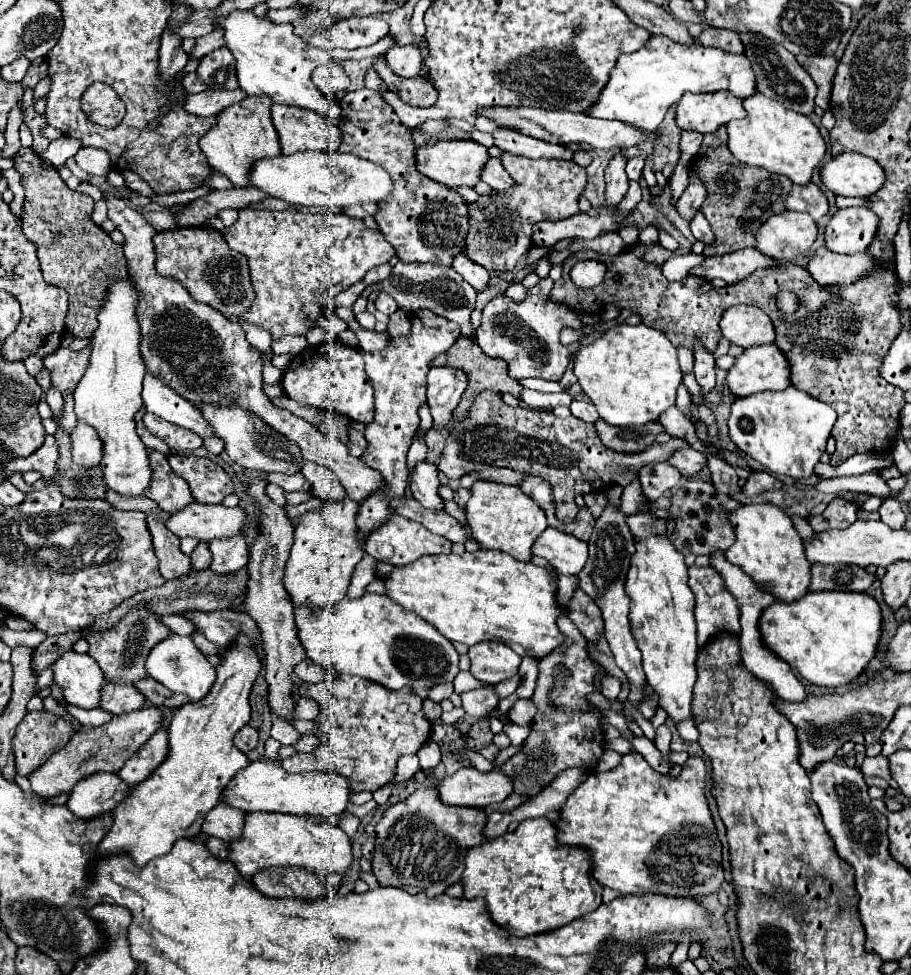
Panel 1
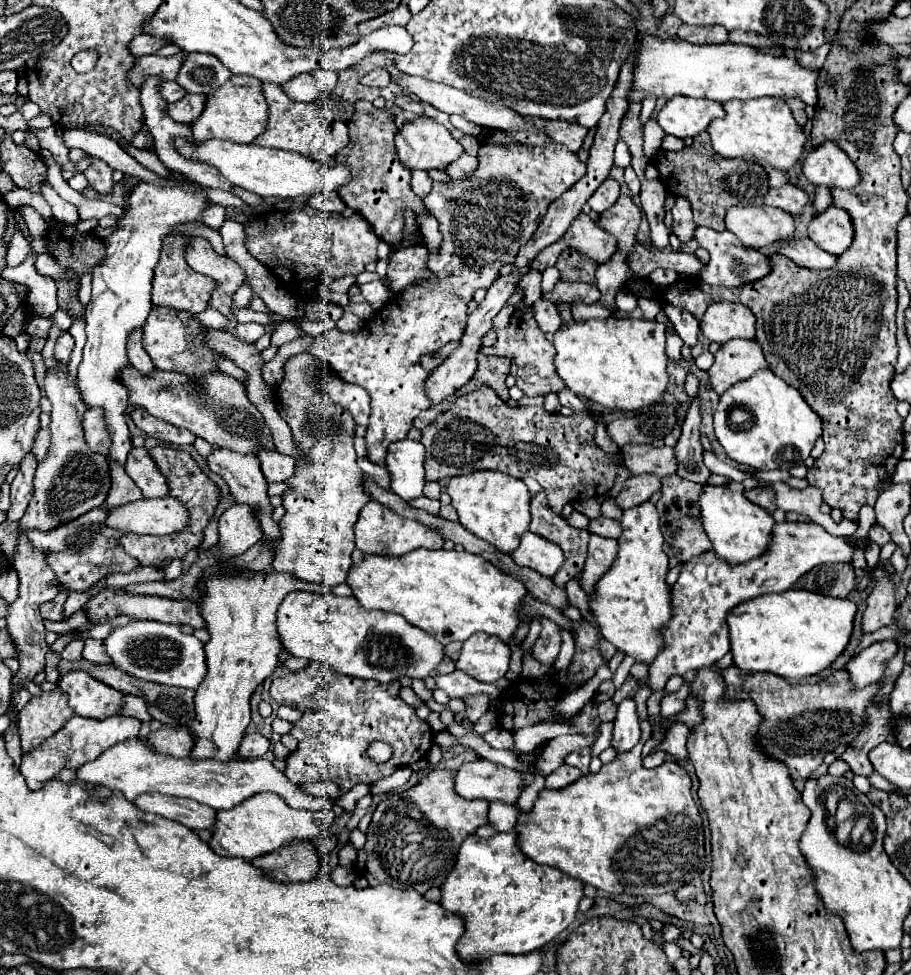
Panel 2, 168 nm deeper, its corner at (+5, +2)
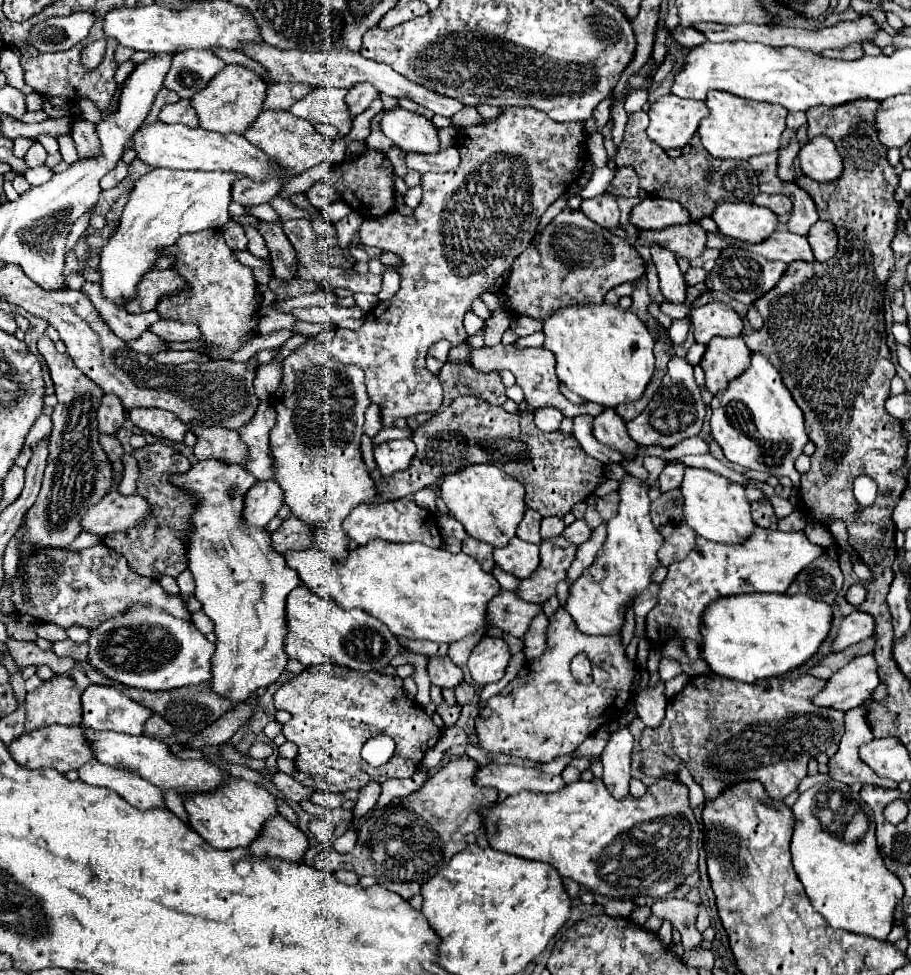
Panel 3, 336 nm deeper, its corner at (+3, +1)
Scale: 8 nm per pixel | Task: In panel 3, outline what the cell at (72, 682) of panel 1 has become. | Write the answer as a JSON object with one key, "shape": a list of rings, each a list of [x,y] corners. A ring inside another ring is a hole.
{"shape":[[[92,684],[82,692],[82,722],[92,730],[114,730],[124,734],[142,734],[144,722],[152,712],[138,702],[130,700],[122,692],[112,686],[98,686]]]}

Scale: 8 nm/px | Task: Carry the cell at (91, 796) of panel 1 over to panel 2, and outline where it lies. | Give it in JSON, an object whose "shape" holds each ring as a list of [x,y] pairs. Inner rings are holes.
{"shape":[[[126,739],[106,753],[102,753],[96,761],[90,761],[78,769],[78,779],[96,783],[100,789],[94,791],[94,797],[108,799],[112,791],[120,791],[128,801],[134,801],[134,797],[142,793],[164,793],[170,797],[186,797],[198,803],[204,803],[216,811],[220,809],[232,809],[234,805],[240,805],[244,799],[262,793],[272,791],[284,797],[284,801],[294,809],[328,809],[334,805],[330,797],[314,797],[304,791],[300,791],[298,785],[292,785],[284,773],[280,773],[270,761],[266,759],[242,759],[242,761],[212,761],[212,759],[194,759],[184,757],[176,759],[164,753],[156,753],[150,743],[142,739]]]}

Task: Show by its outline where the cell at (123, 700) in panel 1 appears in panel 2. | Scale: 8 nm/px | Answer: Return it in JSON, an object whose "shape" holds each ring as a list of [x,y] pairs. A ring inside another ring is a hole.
{"shape":[[[126,695],[124,697],[124,709],[122,709],[122,715],[124,717],[134,717],[142,723],[150,723],[152,717],[146,709],[146,703],[140,699],[140,697],[132,697],[132,695]]]}

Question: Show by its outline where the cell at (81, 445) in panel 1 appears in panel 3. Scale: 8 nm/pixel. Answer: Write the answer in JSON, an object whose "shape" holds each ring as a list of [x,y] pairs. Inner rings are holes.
{"shape":[[[104,394],[98,408],[98,432],[116,436],[116,432],[124,424],[124,408],[122,402],[114,394]]]}

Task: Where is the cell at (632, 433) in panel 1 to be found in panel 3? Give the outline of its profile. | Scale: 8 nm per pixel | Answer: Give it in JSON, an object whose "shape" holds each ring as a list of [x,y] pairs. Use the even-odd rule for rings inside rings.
{"shape":[[[672,358],[668,362],[668,372],[662,380],[662,386],[658,388],[658,392],[654,394],[654,398],[650,400],[650,404],[646,406],[646,410],[628,422],[628,434],[634,442],[638,442],[640,446],[676,446],[678,442],[682,442],[684,438],[696,436],[702,428],[702,420],[704,420],[704,402],[698,390],[698,384],[694,382],[694,374],[692,374],[692,366],[682,360],[682,358]]]}

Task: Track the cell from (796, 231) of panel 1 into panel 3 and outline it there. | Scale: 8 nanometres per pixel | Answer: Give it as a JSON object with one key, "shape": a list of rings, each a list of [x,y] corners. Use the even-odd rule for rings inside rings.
{"shape":[[[744,202],[716,206],[712,220],[718,224],[724,236],[748,244],[764,242],[766,238],[770,238],[770,234],[774,234],[774,230],[780,224],[778,216],[772,210],[766,210],[764,206],[756,206],[756,204],[744,204]]]}

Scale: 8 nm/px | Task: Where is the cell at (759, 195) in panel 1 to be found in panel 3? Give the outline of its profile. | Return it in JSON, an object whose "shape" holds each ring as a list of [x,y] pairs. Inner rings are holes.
{"shape":[[[634,112],[628,116],[624,142],[620,144],[620,150],[616,154],[616,164],[632,166],[640,176],[640,188],[644,188],[652,196],[680,202],[682,208],[688,210],[690,218],[694,218],[694,222],[700,222],[704,216],[710,216],[714,212],[714,206],[718,204],[752,202],[754,196],[760,194],[758,174],[750,168],[746,160],[718,160],[710,156],[710,152],[702,148],[698,134],[690,140],[692,150],[688,154],[670,158],[666,150],[654,146],[654,142],[646,138],[646,126],[648,126],[646,112]]]}

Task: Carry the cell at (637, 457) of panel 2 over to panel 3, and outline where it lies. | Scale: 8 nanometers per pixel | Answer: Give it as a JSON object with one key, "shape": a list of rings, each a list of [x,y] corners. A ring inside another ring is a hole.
{"shape":[[[606,408],[600,416],[594,418],[594,436],[602,444],[622,452],[624,460],[630,462],[636,458],[634,452],[636,452],[638,444],[628,436],[626,422],[622,422],[622,418],[618,418],[618,414],[614,414],[614,408]]]}

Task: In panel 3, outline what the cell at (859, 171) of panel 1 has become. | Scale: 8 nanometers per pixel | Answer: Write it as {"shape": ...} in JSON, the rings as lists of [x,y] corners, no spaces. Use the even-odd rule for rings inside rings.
{"shape":[[[826,136],[812,138],[808,144],[804,144],[798,152],[798,160],[802,172],[818,182],[838,180],[844,170],[842,156],[838,154],[834,142],[830,142]]]}

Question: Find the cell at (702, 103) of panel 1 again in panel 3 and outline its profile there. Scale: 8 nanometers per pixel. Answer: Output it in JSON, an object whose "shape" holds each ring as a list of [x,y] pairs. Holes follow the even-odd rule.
{"shape":[[[668,94],[652,104],[648,112],[650,126],[646,132],[650,140],[660,144],[664,150],[684,148],[706,114],[710,114],[710,110],[704,102]]]}

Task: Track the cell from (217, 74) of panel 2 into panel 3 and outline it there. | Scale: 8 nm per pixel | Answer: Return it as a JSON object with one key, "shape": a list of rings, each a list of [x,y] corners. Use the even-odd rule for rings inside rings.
{"shape":[[[184,50],[174,54],[164,86],[174,90],[180,98],[192,98],[200,88],[206,88],[206,84],[224,66],[224,60],[220,60],[214,52]]]}

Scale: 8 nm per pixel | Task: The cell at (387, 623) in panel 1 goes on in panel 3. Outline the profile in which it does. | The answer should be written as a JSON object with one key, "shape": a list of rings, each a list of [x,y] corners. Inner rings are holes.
{"shape":[[[298,586],[286,598],[286,654],[304,666],[318,664],[338,664],[360,672],[380,672],[390,666],[392,658],[408,652],[396,638],[390,634],[388,626],[378,622],[374,616],[364,610],[342,610],[332,598],[314,594],[306,586]]]}

